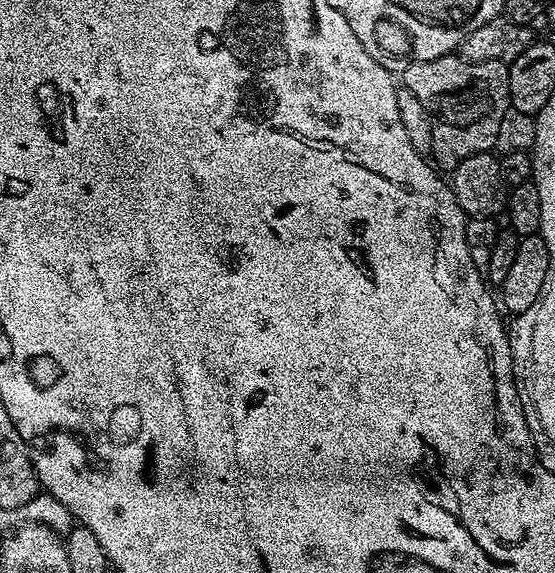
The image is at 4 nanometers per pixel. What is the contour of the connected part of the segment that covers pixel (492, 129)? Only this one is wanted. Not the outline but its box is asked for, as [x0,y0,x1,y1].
[401,53,511,169]

